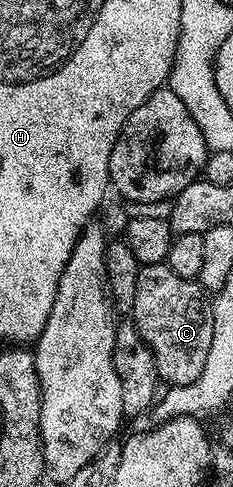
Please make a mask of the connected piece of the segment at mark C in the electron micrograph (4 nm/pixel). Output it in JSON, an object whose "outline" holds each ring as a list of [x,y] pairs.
{"outline":[[[167,262],[143,264],[138,273],[138,290],[134,293],[130,322],[138,329],[142,341],[146,341],[150,353],[154,353],[161,384],[168,387],[190,385],[202,377],[206,353],[210,353],[210,341],[214,341],[214,317],[209,296],[197,280],[178,277]]]}

